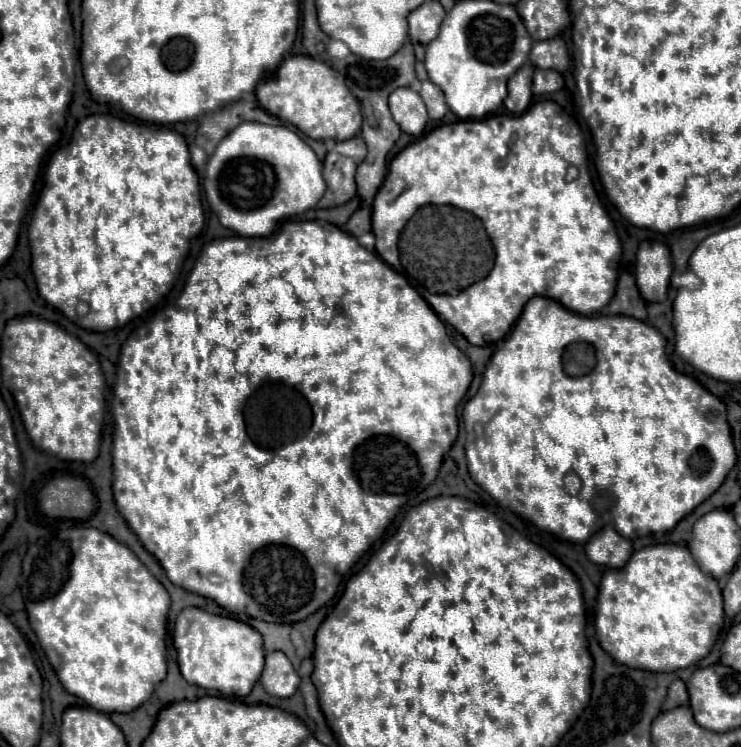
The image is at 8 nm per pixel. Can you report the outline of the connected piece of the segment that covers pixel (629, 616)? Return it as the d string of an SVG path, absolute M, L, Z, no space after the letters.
M663 543L643 547L621 567L603 575L599 597L595 633L599 645L621 665L645 669L655 673L671 673L691 667L709 655L723 627L723 599L721 589L713 577L703 573L683 545Z

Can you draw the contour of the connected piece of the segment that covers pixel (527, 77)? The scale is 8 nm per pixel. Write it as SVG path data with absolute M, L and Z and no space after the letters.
M523 65L508 80L508 96L504 101L504 106L510 113L520 115L531 106L533 97L531 81L533 81L533 67L531 65Z

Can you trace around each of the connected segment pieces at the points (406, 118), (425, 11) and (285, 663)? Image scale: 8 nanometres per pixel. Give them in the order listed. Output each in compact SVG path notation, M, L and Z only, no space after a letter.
M409 87L395 89L389 95L389 109L391 109L393 119L405 133L413 137L421 137L427 125L427 109L419 93L415 93Z
M425 1L421 7L409 13L409 39L413 43L427 45L439 33L441 21L445 19L445 9L439 1Z
M273 651L265 655L265 669L261 673L261 685L273 697L291 697L299 685L299 675L295 673L291 661L283 651Z

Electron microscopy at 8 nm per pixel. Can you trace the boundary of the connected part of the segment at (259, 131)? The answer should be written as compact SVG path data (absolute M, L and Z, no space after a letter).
M241 123L217 145L211 155L203 179L203 191L211 211L217 213L223 227L237 231L241 237L267 237L285 219L313 209L325 193L325 179L321 161L295 131L285 125Z

